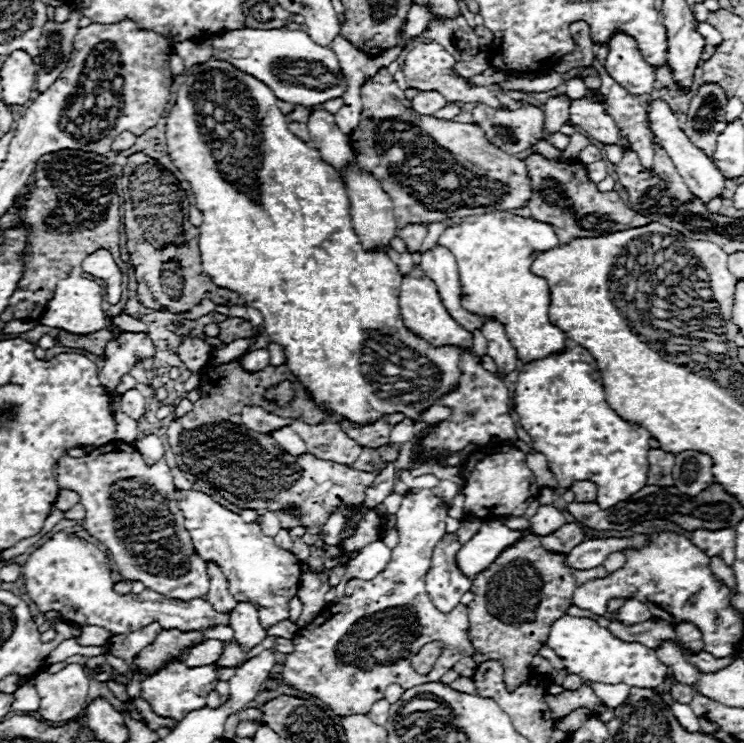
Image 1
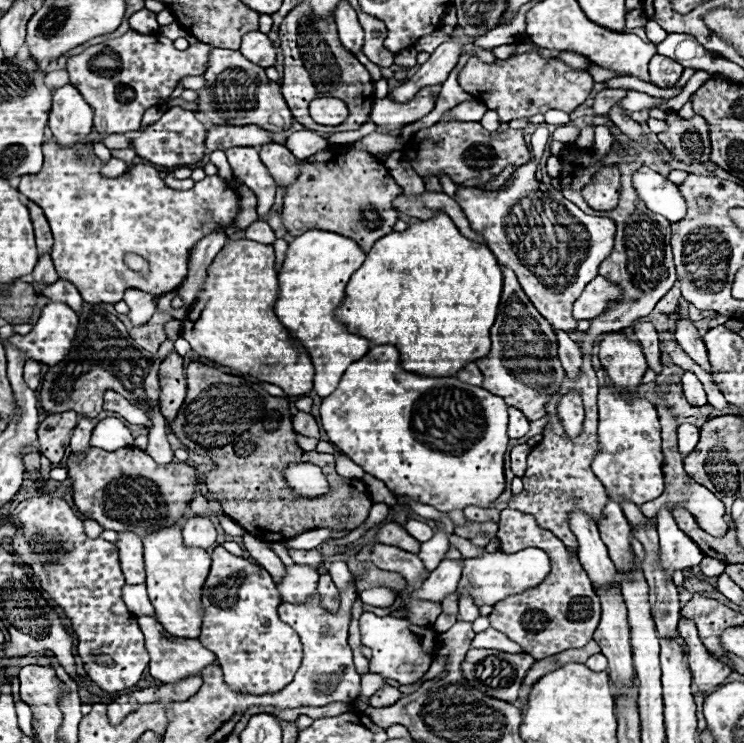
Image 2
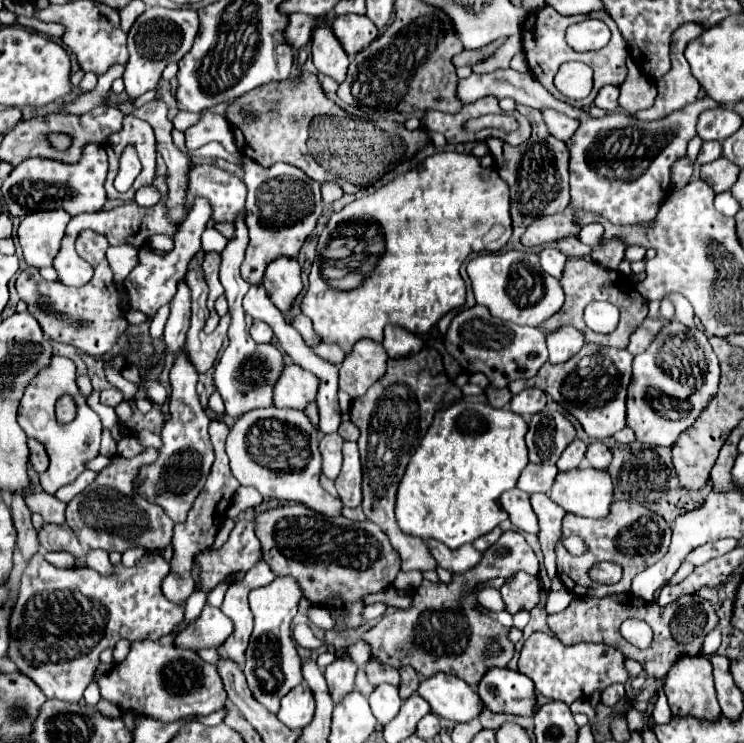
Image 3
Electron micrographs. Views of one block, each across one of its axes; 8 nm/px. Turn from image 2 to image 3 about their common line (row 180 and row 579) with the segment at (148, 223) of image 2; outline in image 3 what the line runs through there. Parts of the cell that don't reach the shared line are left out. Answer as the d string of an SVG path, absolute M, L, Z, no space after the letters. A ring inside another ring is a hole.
M238 520L232 534L228 536L228 540L220 548L210 546L194 556L194 562L198 564L198 576L200 576L198 586L204 592L210 592L216 584L224 582L228 576L234 576L238 572L248 572L250 568L254 568L254 564L258 560L262 560L262 548L260 548L260 540L254 534L254 522L252 520ZM158 552L144 554L132 568L126 568L122 562L118 562L118 564L114 564L112 574L108 574L108 576L98 574L98 572L92 570L92 568L56 568L54 564L46 562L44 556L36 554L36 556L28 562L28 566L26 566L26 570L24 570L24 574L22 574L20 596L18 596L16 604L14 604L12 614L10 614L10 646L8 646L8 656L12 658L12 662L18 666L18 670L20 670L22 674L26 674L28 678L32 678L32 680L40 686L40 690L42 690L48 698L52 698L52 700L64 700L64 702L80 702L80 700L82 700L82 694L84 694L84 690L86 690L86 686L94 680L94 674L96 674L96 668L98 668L98 656L100 656L102 650L114 648L120 638L126 638L126 640L130 640L130 642L134 642L134 640L158 640L158 638L170 634L170 630L172 630L174 626L178 626L178 624L184 620L184 604L180 606L180 604L170 602L170 600L162 594L162 588L160 588L160 586L162 586L162 580L168 576L168 570L170 570L168 562L166 562Z

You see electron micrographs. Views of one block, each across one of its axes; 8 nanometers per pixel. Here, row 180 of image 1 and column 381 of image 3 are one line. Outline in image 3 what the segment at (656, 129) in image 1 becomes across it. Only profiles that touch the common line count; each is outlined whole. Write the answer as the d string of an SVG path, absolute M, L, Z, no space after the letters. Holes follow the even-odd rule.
M378 686L372 694L370 694L370 706L372 706L372 712L376 716L376 720L380 724L388 724L400 710L400 696L398 696L398 690L394 686Z

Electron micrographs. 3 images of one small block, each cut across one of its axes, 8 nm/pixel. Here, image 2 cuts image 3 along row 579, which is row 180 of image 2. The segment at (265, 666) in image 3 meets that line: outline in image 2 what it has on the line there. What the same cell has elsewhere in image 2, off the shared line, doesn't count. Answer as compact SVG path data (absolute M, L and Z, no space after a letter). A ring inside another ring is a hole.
M264 144L260 148L260 158L278 186L286 186L298 176L298 160L282 144Z

